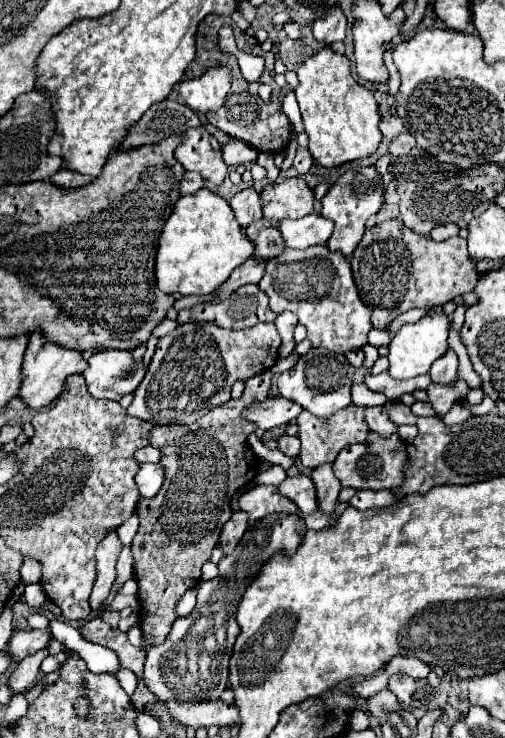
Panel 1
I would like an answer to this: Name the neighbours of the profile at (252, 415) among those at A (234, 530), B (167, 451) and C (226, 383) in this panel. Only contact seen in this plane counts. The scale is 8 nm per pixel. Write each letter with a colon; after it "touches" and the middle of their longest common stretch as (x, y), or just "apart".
A: apart
B: touches (248, 406)
C: apart

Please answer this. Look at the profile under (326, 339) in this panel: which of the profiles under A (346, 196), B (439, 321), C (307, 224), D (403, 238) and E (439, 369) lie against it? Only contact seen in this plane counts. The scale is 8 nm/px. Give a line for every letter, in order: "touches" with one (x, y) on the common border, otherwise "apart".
A: touches (337, 250)
B: apart
C: touches (305, 248)
D: touches (359, 294)
E: apart

